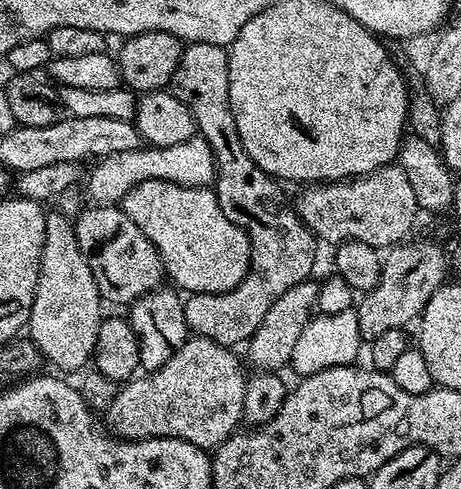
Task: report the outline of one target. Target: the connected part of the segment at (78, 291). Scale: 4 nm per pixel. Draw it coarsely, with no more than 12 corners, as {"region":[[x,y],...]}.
{"region":[[49,210],[26,327],[52,364],[95,354],[104,301],[71,218]]}

